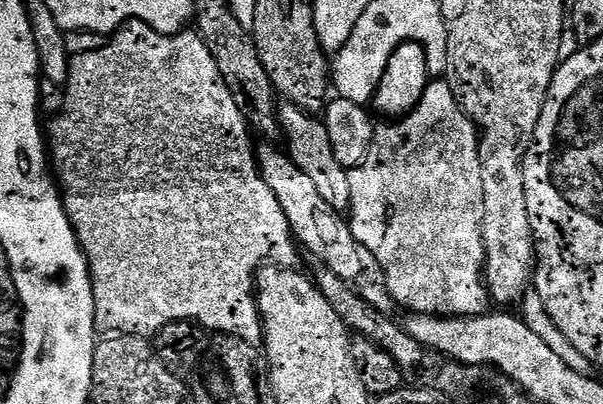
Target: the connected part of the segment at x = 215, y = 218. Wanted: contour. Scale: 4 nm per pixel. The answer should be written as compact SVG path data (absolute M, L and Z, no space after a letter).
M131 19L112 32L109 41L106 47L97 47L82 55L74 54L70 58L69 81L63 88L65 104L62 105L61 112L47 123L47 151L51 156L55 182L61 192L61 203L65 206L74 233L77 234L81 252L89 263L96 330L105 331L101 333L153 337L168 323L188 320L196 321L210 332L221 331L217 333L254 345L260 344L263 328L261 315L257 311L255 276L270 261L279 267L296 268L299 247L283 213L283 205L279 205L275 193L271 193L271 185L267 185L257 166L255 143L249 140L251 128L243 113L239 113L239 105L235 105L235 97L231 97L215 65L215 57L211 57L201 36L192 30L186 29L179 35L160 35L143 21Z

